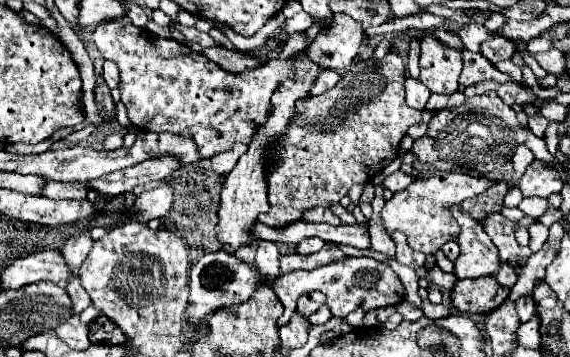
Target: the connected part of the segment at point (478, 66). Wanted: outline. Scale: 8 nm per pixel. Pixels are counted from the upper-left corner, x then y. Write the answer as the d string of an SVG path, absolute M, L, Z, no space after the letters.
M462 51L462 61L464 61L464 67L462 67L462 73L460 73L460 85L462 87L468 87L468 85L474 85L474 83L480 83L480 81L488 81L488 79L492 79L496 83L512 81L510 75L498 73L486 59L482 59L480 53Z

